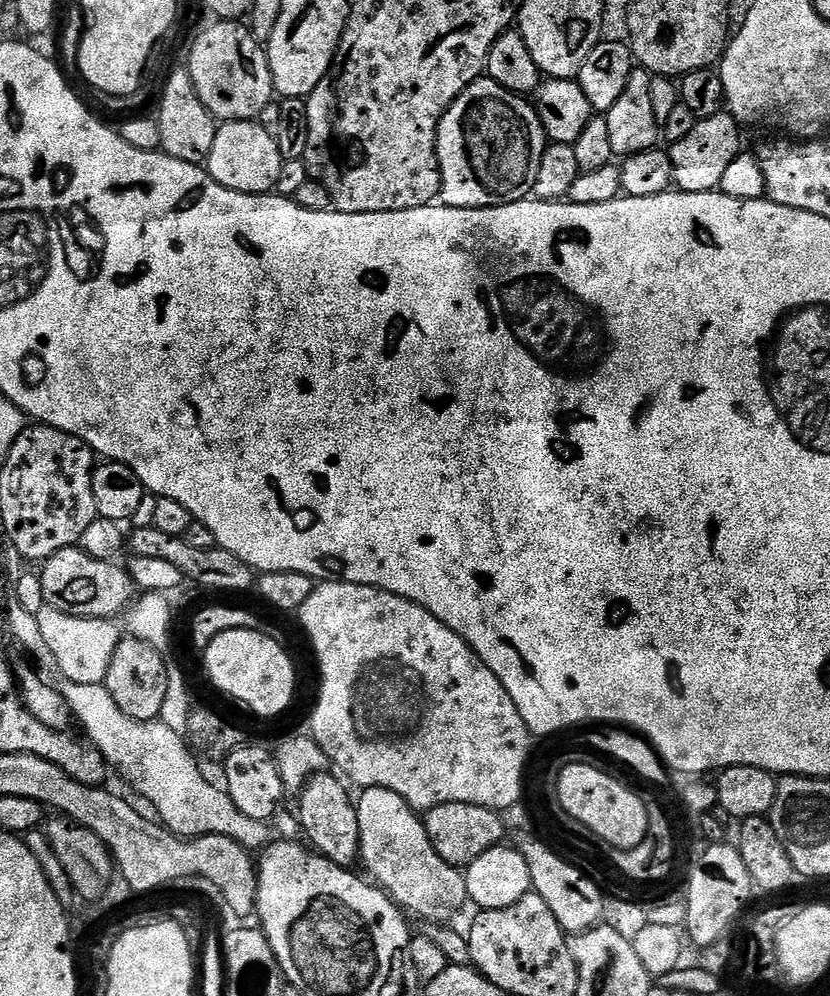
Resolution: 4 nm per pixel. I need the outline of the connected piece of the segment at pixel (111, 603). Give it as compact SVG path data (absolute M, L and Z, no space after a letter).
M78 546L58 550L58 554L43 561L41 568L44 569L38 572L45 605L69 616L119 617L133 603L134 585L131 576L118 565L111 560L94 558Z

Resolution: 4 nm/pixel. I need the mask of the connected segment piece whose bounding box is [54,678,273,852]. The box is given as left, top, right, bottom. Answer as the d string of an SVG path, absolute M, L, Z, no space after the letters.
M60 678L55 681L54 687L59 690L67 702L75 721L77 718L90 736L88 738L93 747L99 749L115 773L117 770L138 795L154 806L157 812L155 815L169 832L181 839L196 839L199 836L207 835L229 837L251 852L263 851L271 843L273 839L269 828L271 825L267 821L249 818L236 809L228 792L221 785L216 786L206 776L181 731L171 730L170 726L167 726L160 718L145 721L130 718L114 701L113 695L103 684L76 683Z

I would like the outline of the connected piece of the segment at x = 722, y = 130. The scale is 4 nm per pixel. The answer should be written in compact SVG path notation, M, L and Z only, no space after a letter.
M727 110L705 120L697 120L694 130L686 134L676 144L671 145L672 178L675 187L682 192L715 192L722 182L722 174L726 174L730 162L741 155L741 125Z

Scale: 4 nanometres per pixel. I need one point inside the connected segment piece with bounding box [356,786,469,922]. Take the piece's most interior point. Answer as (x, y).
(395, 846)

